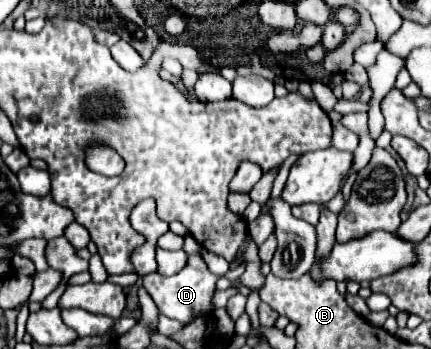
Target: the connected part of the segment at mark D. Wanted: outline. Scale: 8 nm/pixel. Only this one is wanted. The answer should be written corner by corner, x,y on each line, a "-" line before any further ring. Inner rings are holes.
186,236
186,244
184,248
190,252
190,260
188,264
174,276
160,276
158,272
152,272
152,274
146,274
144,276
144,288
148,290
148,294
152,296
152,300
156,302
158,310
162,316
166,318
172,318
172,320
178,320
180,324
190,324
194,322
196,318
210,318
212,312
214,312
214,306
208,302
214,298
214,292
216,292
216,282
220,276
212,274
208,270
208,266
204,264
204,260
198,256
198,250
200,246
196,244
196,240
192,236
-
208,306
208,308
206,308

